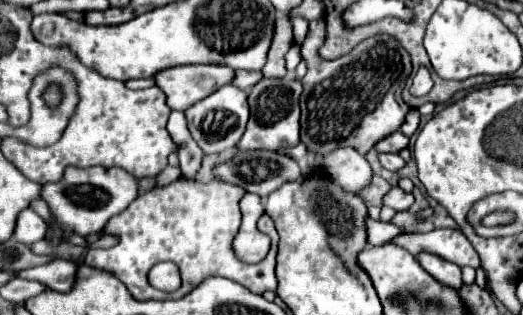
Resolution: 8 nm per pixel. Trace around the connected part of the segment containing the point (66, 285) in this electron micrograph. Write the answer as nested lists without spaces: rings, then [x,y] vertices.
[[[56,258],[50,264],[32,266],[28,270],[18,272],[20,278],[42,282],[46,288],[56,292],[68,292],[74,286],[74,274],[76,274],[76,264],[62,258]]]

